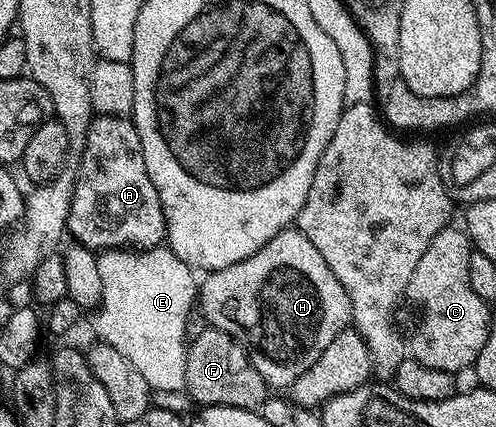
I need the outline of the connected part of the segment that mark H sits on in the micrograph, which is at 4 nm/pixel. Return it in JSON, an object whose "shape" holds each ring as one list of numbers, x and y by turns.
{"shape":[[287,227,278,233,260,251,256,251,248,259,240,263,232,263,223,269,207,272,201,278,197,304,206,316,207,322,215,329,229,330,230,325,239,325,242,329,251,329,258,333,258,341,248,345,248,356,254,370,266,380,267,386,282,391,291,385,304,371,320,359,324,347,336,339,342,330,351,324,350,300,340,287,340,279,332,275,328,263,324,263,324,255,308,243,308,239,297,227]]}

